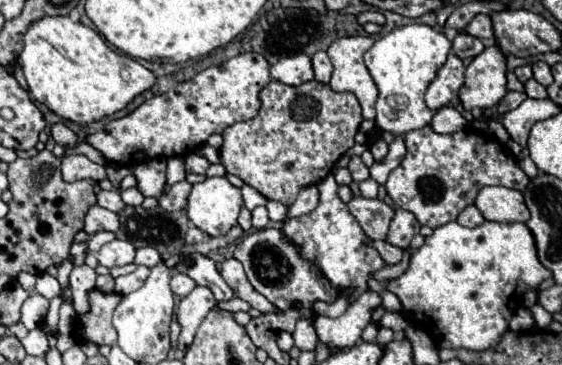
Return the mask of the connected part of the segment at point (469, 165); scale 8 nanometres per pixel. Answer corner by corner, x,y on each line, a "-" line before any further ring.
425,125
423,129
409,131
403,139
407,153
401,165
391,171
385,189
397,207
415,213
417,221
431,229
455,221
457,215
473,203
483,185
505,185
523,191
529,183
529,177
519,169
513,155
475,129
441,135

